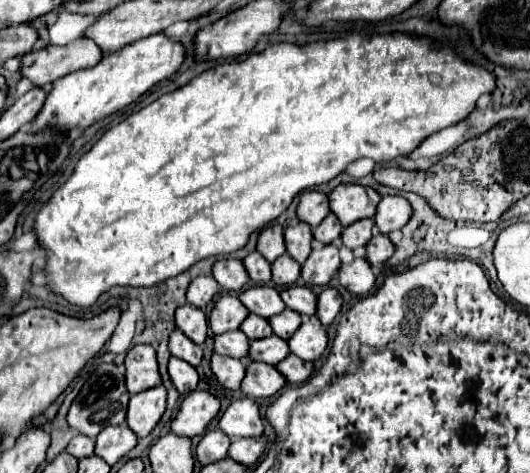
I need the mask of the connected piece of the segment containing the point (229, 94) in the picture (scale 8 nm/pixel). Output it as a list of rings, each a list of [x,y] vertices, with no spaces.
[[[350,33],[342,39],[330,39],[302,47],[292,43],[278,43],[278,45],[268,45],[262,53],[250,55],[246,61],[216,65],[198,75],[196,79],[192,79],[188,85],[158,97],[152,105],[140,109],[138,113],[124,119],[120,125],[106,131],[104,137],[96,141],[94,147],[80,157],[68,181],[62,187],[58,187],[54,195],[44,203],[44,207],[36,213],[32,229],[36,233],[38,243],[48,251],[44,265],[46,285],[52,293],[62,295],[68,303],[90,307],[110,287],[116,285],[152,287],[156,283],[162,283],[170,277],[184,273],[200,259],[230,255],[242,249],[248,243],[248,237],[256,229],[262,229],[270,221],[280,217],[288,209],[292,199],[302,191],[334,179],[346,169],[348,163],[362,157],[368,157],[376,163],[394,161],[398,155],[404,155],[414,147],[418,147],[428,135],[466,119],[466,115],[476,107],[478,97],[484,93],[492,93],[492,89],[494,89],[494,77],[486,69],[460,59],[458,55],[454,55],[454,49],[450,49],[448,45],[438,47],[430,39],[404,33],[392,33],[392,35]]]

